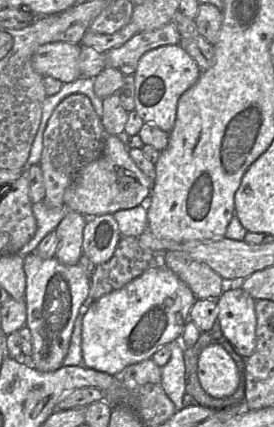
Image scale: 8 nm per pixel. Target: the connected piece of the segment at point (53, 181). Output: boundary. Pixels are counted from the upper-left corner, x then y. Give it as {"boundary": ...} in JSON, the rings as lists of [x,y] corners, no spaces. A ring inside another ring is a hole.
{"boundary":[[[82,93],[65,97],[53,110],[44,136],[39,165],[43,174],[43,202],[51,208],[64,207],[64,195],[80,171],[98,159],[104,150],[107,133],[90,101]]]}

